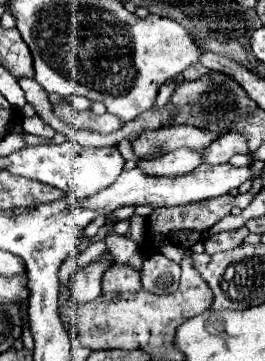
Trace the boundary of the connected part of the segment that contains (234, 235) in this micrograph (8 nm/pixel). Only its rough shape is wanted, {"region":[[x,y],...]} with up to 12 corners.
{"region":[[243,226],[212,234],[204,242],[208,254],[240,246],[249,233]]}

